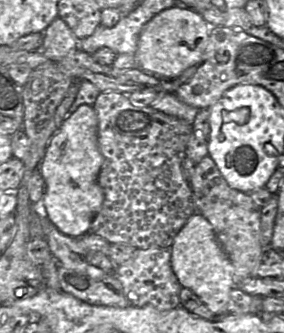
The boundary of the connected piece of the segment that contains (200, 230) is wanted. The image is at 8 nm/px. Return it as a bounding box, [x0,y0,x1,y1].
[171,212,235,314]

